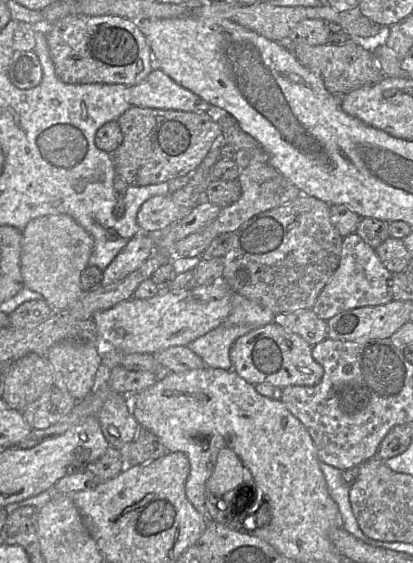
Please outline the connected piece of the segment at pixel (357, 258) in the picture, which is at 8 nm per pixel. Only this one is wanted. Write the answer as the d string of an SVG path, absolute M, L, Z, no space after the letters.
M356 233L343 238L340 263L317 297L312 311L325 321L343 311L386 304L393 300L390 291L392 273L382 264L375 250Z

